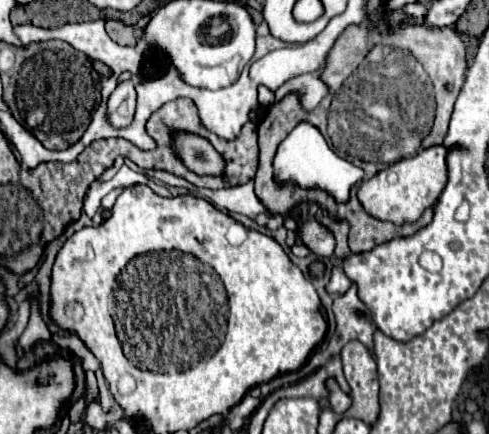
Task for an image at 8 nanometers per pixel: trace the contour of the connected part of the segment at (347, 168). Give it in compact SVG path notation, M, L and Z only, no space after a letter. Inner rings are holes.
M308 122L298 124L278 146L276 158L274 158L274 166L276 166L276 180L280 182L294 182L302 188L314 188L318 186L320 190L330 192L338 202L346 202L350 196L350 186L360 182L364 172L362 168L354 166L352 162L340 158L322 138L322 134Z

